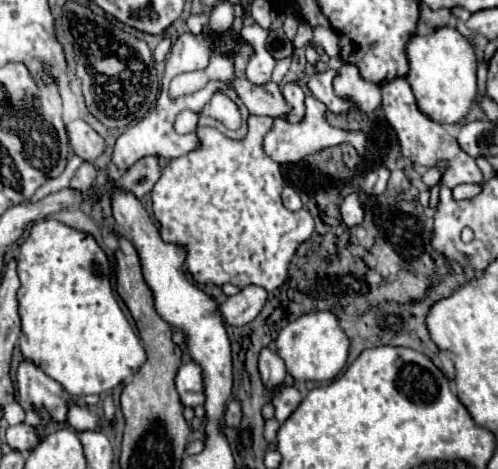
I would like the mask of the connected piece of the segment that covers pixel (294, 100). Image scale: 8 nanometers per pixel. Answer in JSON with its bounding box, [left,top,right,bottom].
[283,83,305,123]

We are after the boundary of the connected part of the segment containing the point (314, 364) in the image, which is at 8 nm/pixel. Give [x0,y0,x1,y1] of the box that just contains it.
[277,311,349,381]

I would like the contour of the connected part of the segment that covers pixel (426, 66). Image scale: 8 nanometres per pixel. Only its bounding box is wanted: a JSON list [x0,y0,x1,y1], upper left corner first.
[407,25,477,123]

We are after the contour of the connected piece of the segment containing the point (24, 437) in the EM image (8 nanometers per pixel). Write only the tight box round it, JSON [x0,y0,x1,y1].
[5,423,39,451]

